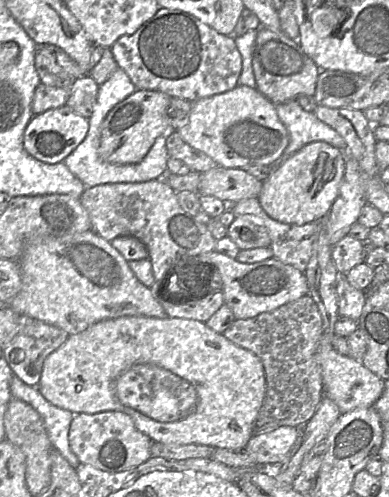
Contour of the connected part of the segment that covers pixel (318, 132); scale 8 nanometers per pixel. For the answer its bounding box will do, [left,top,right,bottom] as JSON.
[276,99,346,160]

